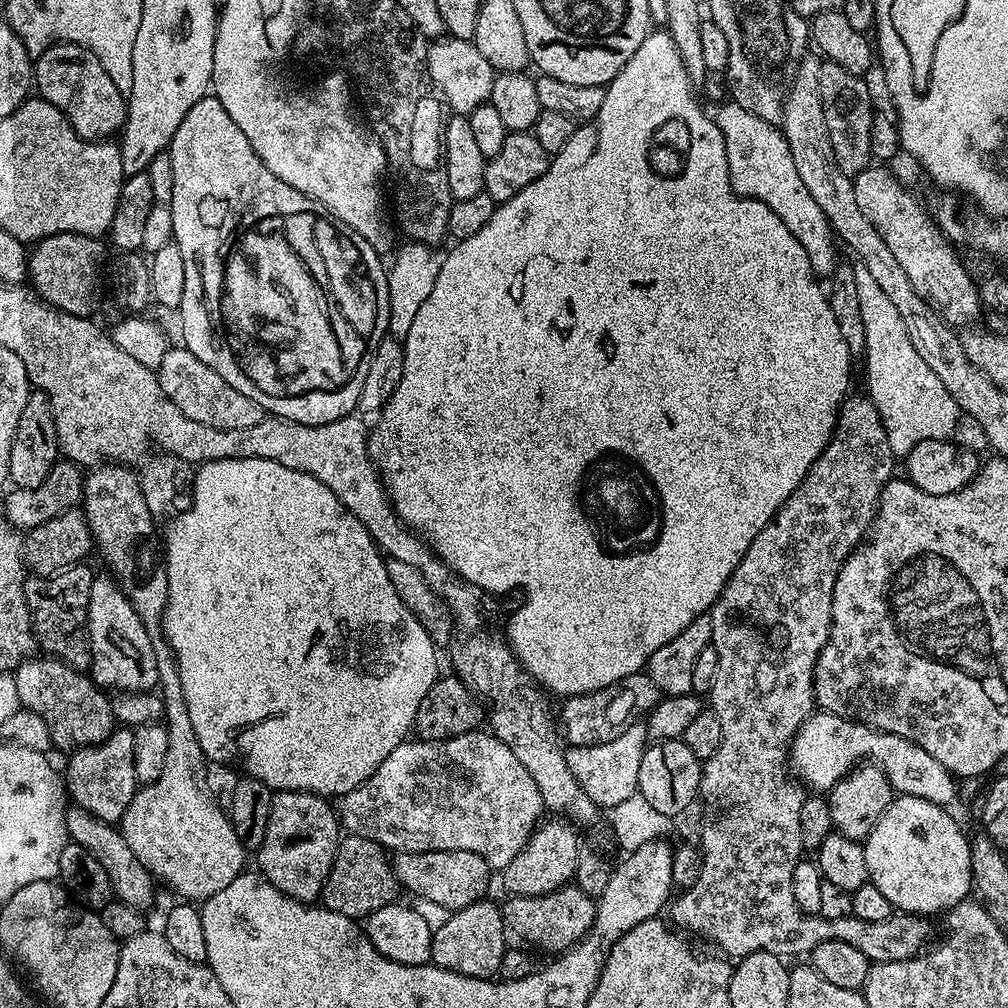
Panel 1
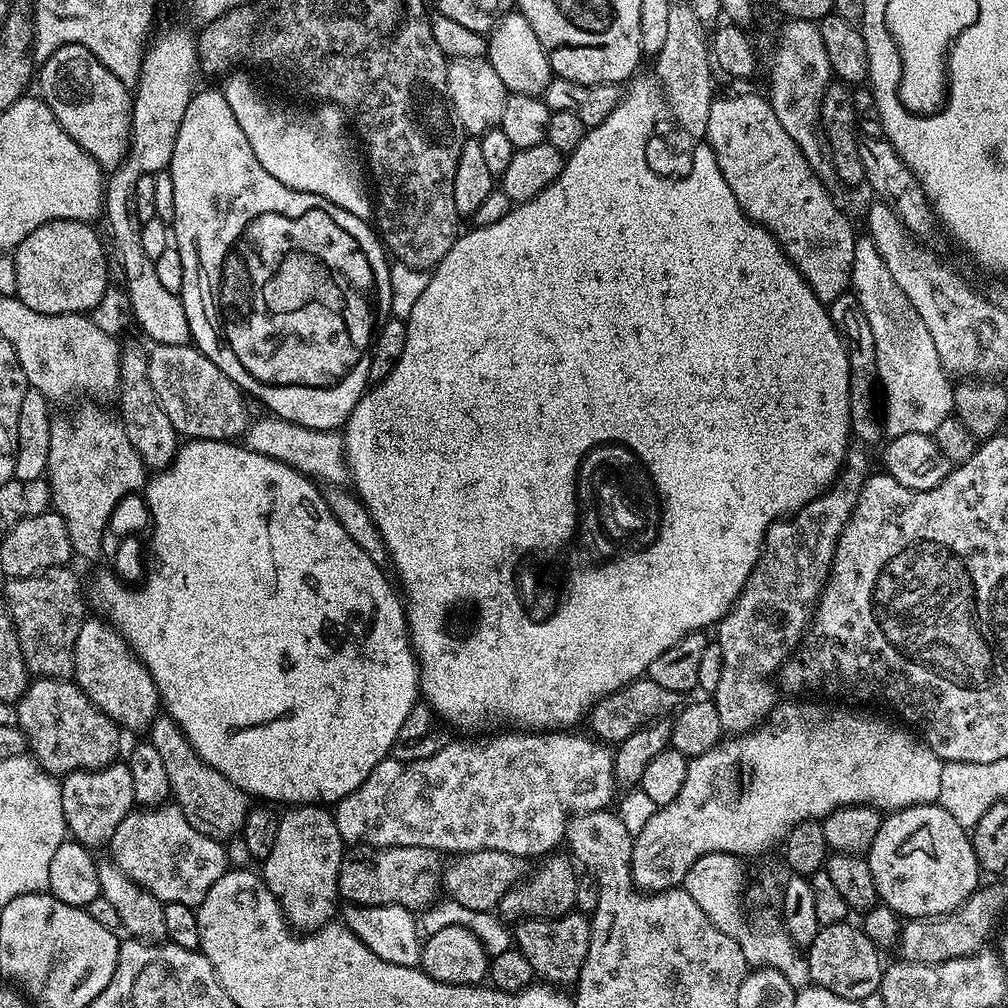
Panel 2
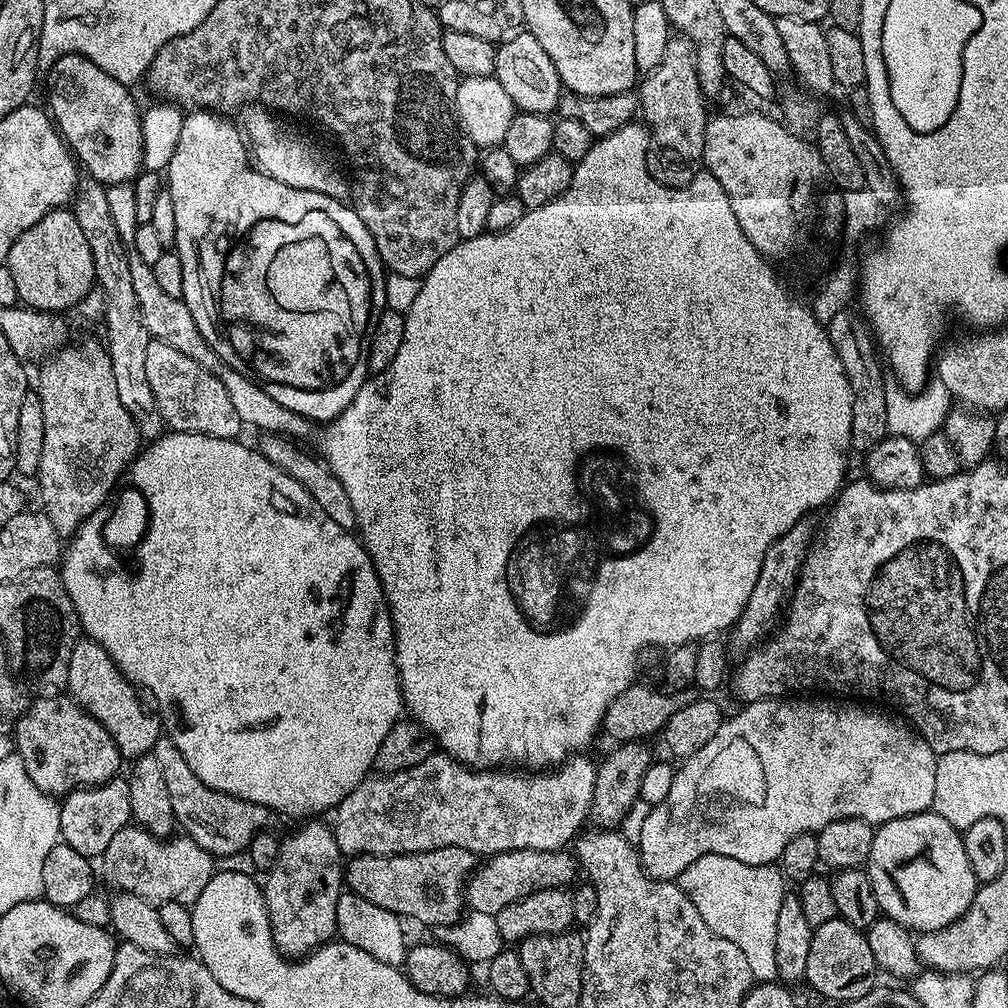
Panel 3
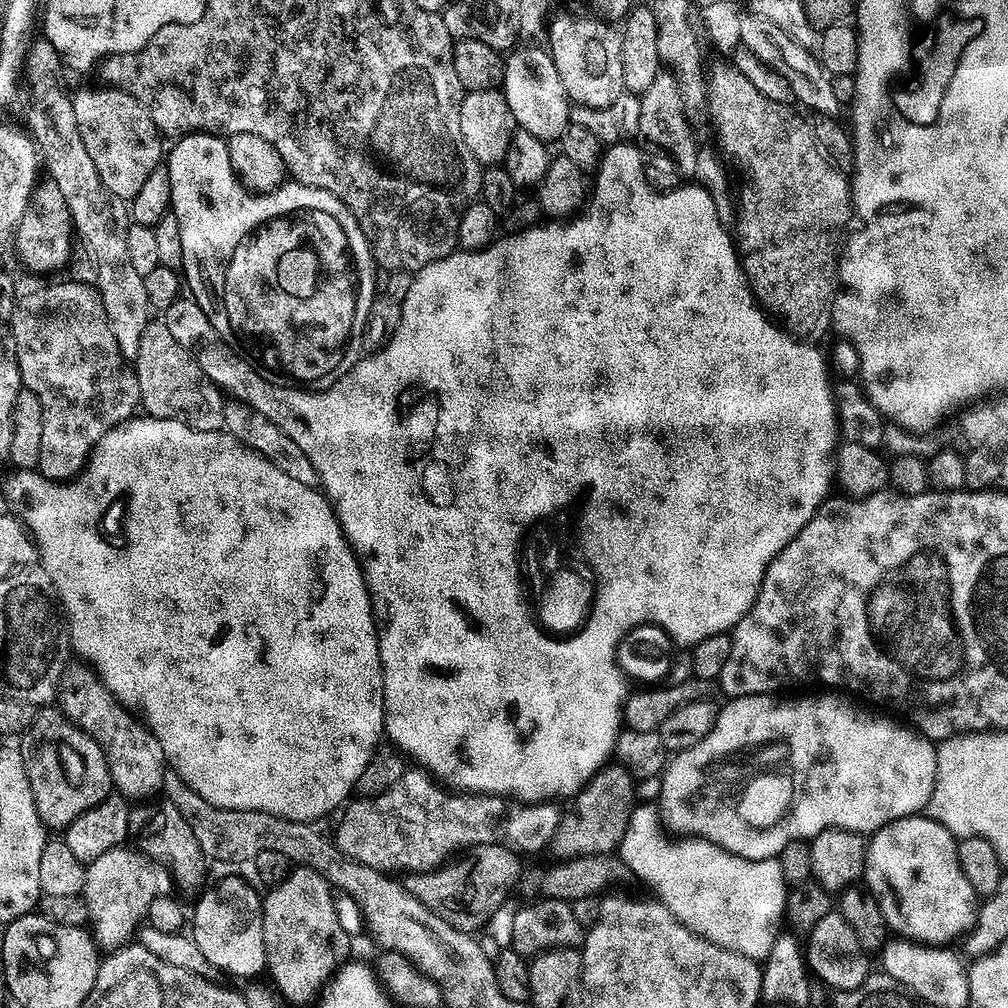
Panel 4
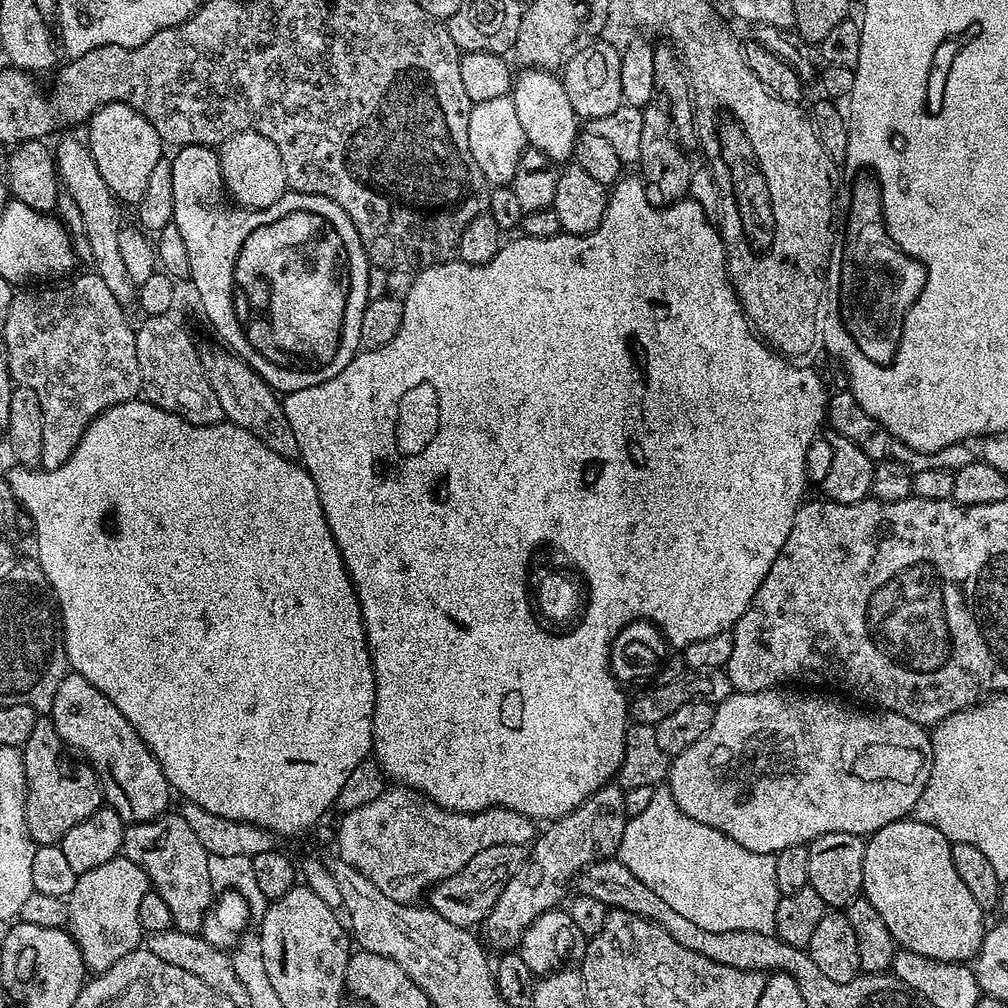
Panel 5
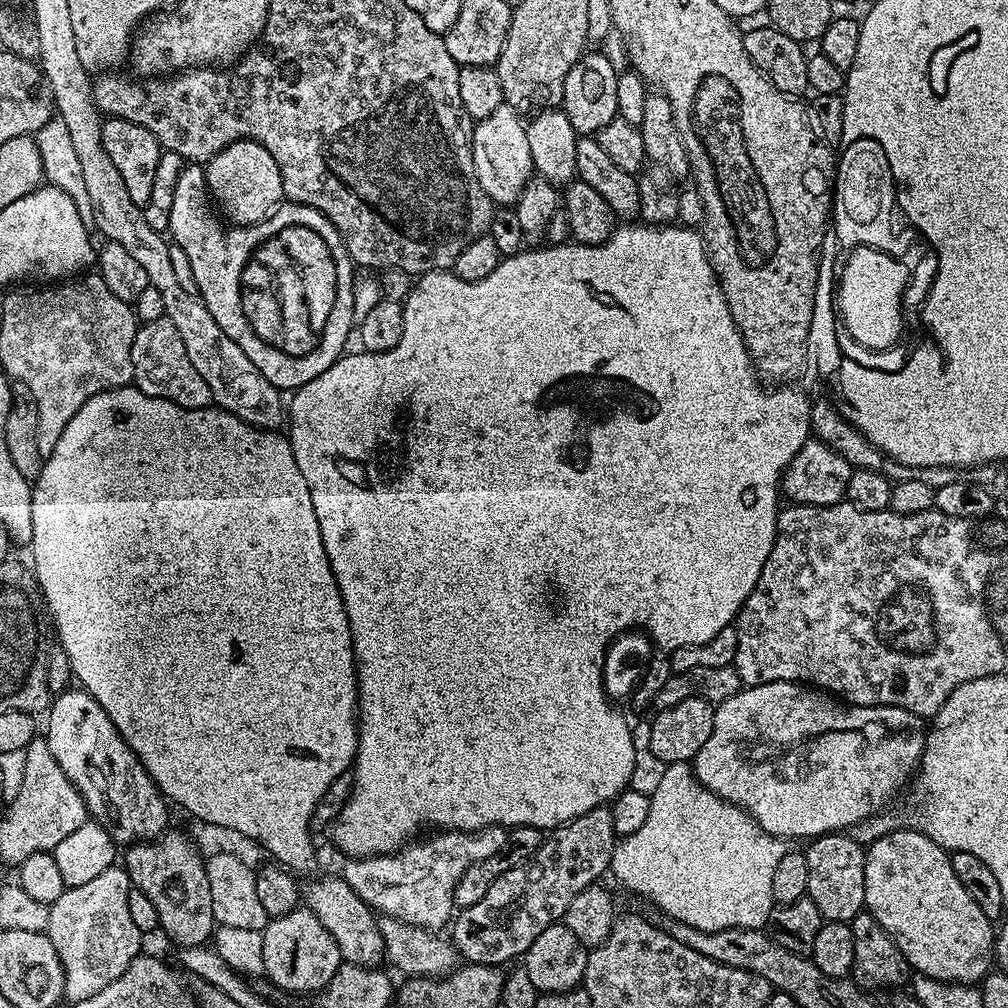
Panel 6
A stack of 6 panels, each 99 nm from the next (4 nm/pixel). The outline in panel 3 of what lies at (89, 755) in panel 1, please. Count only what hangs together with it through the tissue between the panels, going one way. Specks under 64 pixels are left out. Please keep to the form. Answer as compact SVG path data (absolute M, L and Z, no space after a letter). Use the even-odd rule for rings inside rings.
M127 779L107 780L93 788L76 788L59 801L60 840L69 844L78 854L89 858L103 857L106 846L118 830L129 827L132 820L130 810L130 786Z

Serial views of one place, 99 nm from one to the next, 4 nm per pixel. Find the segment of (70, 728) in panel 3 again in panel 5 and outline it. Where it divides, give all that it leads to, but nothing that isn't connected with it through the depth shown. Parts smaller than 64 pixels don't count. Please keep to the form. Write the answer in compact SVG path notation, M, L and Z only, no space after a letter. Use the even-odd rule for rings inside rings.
M37 715L34 730L30 738L26 738L23 749L24 765L26 766L26 826L30 838L36 845L59 844L66 830L74 830L78 822L90 818L104 804L104 791L100 788L100 780L96 772L86 762L81 763L81 768L71 760L69 749L64 739L58 734L51 715Z

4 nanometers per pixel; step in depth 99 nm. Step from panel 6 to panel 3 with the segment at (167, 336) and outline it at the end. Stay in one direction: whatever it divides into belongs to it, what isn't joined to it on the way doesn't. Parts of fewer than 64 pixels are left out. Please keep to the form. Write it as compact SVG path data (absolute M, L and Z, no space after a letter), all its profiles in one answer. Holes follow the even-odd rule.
M149 339L146 346L146 378L150 381L150 390L154 390L154 402L162 414L165 425L174 432L206 434L214 438L231 440L239 437L242 425L226 386L213 372L198 366L194 358L166 346L166 342Z

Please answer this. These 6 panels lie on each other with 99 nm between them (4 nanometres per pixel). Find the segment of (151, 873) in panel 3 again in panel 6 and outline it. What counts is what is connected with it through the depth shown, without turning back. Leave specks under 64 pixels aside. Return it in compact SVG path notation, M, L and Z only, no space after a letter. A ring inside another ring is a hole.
M113 866L102 870L91 882L82 882L82 886L65 888L62 898L48 905L50 922L46 935L58 950L62 970L64 971L64 997L65 1001L75 1002L90 998L90 994L98 994L105 986L110 986L114 978L118 978L130 966L135 956L141 955L140 940L142 934L134 922L130 922L130 894L133 892L132 883L128 873L123 867Z

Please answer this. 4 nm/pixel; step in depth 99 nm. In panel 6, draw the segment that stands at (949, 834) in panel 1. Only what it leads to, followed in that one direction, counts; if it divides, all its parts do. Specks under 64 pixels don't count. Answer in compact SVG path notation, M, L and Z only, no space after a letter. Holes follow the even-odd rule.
M895 830L880 836L864 853L866 866L866 898L864 906L892 936L900 952L908 961L909 969L935 980L953 984L971 984L983 981L994 960L994 924L978 910L978 902L966 894L958 874L954 874L951 855L925 832Z

